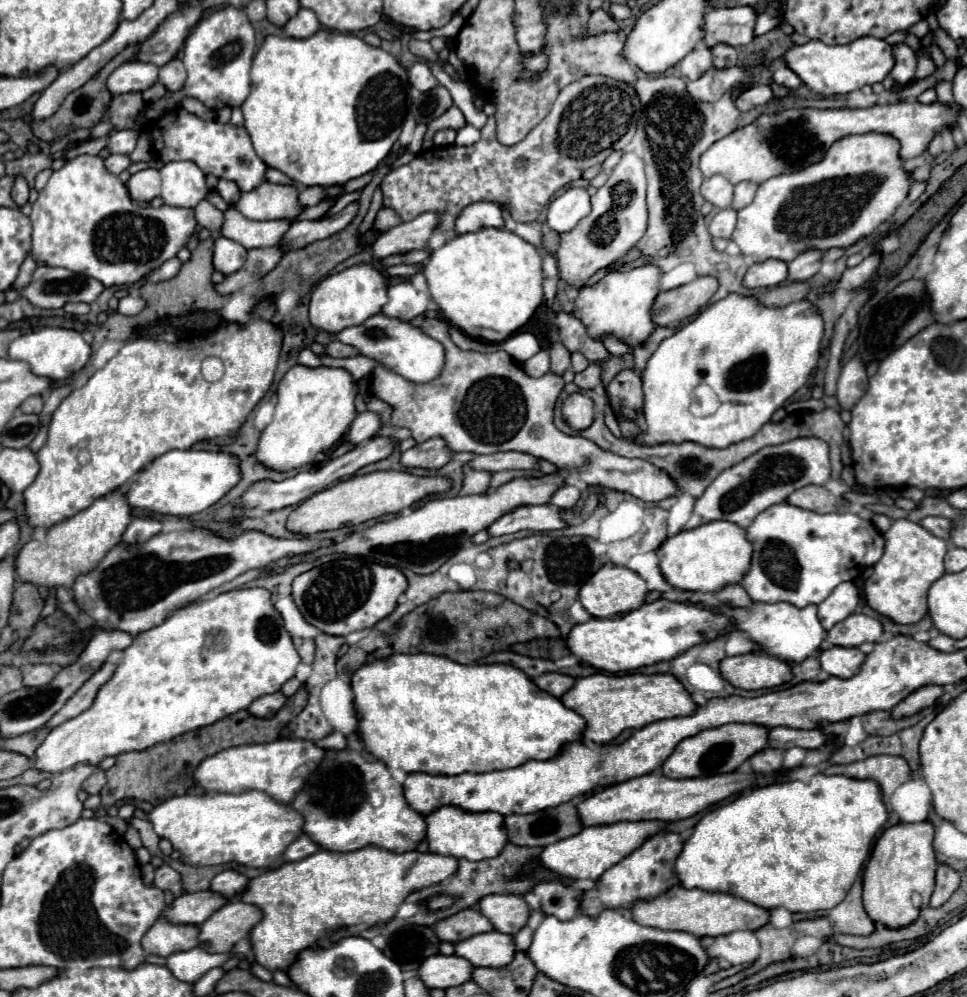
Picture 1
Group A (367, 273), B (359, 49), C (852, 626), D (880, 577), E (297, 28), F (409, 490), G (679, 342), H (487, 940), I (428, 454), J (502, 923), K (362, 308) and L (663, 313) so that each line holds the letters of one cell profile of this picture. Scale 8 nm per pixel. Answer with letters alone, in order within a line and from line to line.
A K
B
C
D
E
F
G
H
I
J
L

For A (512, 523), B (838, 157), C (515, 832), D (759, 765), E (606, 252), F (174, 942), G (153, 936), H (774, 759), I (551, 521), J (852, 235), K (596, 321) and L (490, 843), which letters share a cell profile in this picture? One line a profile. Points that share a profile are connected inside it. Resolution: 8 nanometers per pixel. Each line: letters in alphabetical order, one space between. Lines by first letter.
A I
B J
C
D H
E
F G
K
L

